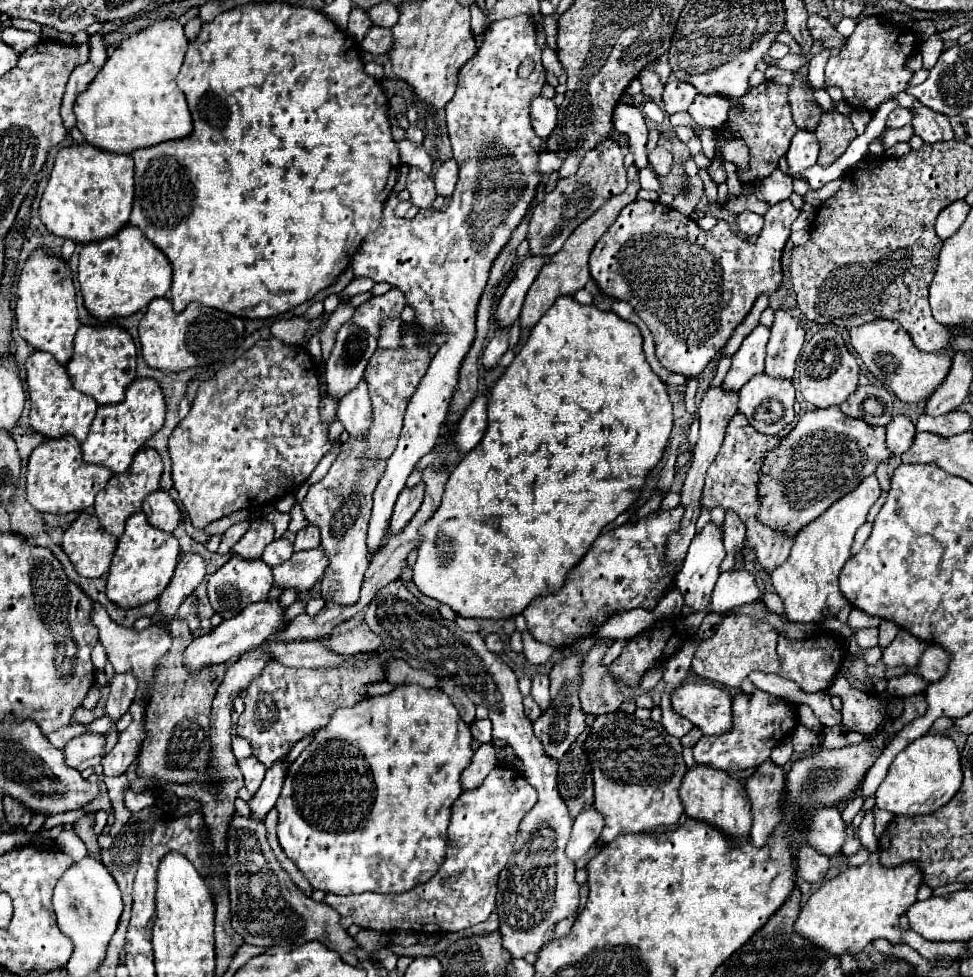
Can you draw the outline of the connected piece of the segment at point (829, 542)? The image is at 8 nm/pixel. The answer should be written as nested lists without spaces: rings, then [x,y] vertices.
[[[870,475],[854,491],[850,491],[850,495],[844,495],[838,503],[834,503],[830,511],[824,511],[818,519],[796,533],[790,557],[772,573],[772,585],[784,603],[784,615],[788,621],[820,623],[828,615],[838,617],[838,613],[848,605],[838,589],[838,573],[850,557],[858,527],[866,521],[866,515],[878,501],[880,493],[882,489],[878,479]]]

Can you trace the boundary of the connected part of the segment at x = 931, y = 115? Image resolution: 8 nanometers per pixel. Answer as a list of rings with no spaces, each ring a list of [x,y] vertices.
[[[922,103],[912,107],[912,115],[914,115],[914,119],[912,119],[914,133],[918,137],[922,137],[926,143],[940,143],[940,141],[954,139],[954,131],[952,131],[946,115],[930,111]]]

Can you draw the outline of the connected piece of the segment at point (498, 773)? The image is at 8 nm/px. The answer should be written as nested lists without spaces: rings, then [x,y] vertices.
[[[496,767],[490,771],[486,781],[470,791],[464,791],[456,803],[452,805],[450,825],[448,825],[448,841],[446,841],[446,857],[436,871],[436,875],[406,893],[392,893],[392,895],[380,895],[380,893],[360,893],[360,895],[334,895],[326,893],[324,903],[330,905],[334,911],[338,911],[342,917],[352,917],[354,925],[362,929],[374,929],[374,931],[414,931],[414,933],[452,933],[466,927],[474,927],[478,923],[484,923],[494,907],[496,907],[496,893],[498,893],[498,875],[504,869],[508,857],[514,851],[516,831],[524,815],[534,807],[536,803],[536,791],[534,787],[522,777],[518,769],[512,767]]]

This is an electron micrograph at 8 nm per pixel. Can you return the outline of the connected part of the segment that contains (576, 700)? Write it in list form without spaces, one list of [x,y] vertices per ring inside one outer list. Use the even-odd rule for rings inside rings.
[[[594,635],[574,641],[572,645],[562,649],[562,659],[558,663],[554,663],[550,673],[548,673],[550,675],[550,697],[552,697],[552,701],[550,701],[548,709],[540,715],[540,719],[534,721],[534,733],[542,741],[546,755],[550,755],[552,759],[560,759],[568,751],[570,743],[586,727],[586,713],[580,707],[580,685],[582,685],[580,667],[582,667],[584,653],[588,653],[592,649],[592,645],[594,645]]]

